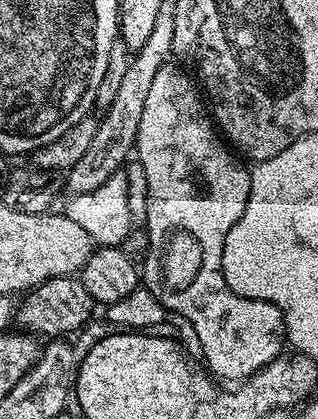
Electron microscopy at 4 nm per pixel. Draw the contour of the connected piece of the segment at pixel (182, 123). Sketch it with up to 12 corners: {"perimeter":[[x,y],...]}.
{"perimeter":[[194,76],[144,108],[143,285],[218,380],[282,354],[281,310],[221,268],[250,168]]}

